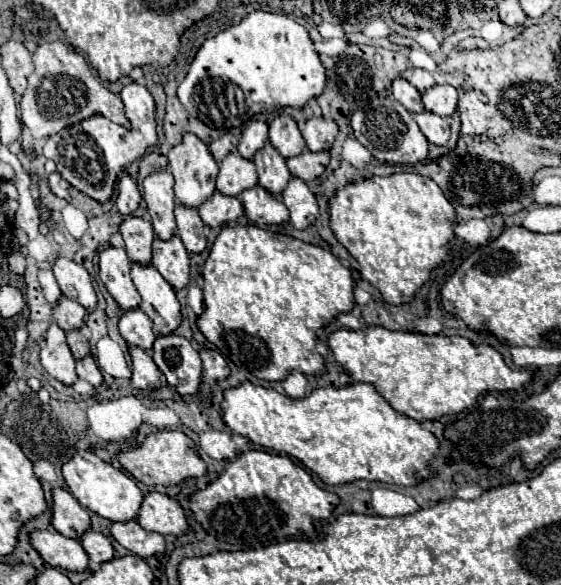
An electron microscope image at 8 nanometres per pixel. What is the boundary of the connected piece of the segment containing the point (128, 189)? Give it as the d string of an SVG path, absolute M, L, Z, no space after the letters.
M123 173L119 179L119 195L115 201L117 211L123 215L129 215L139 207L139 201L141 201L141 193L139 193L137 181L129 173Z

